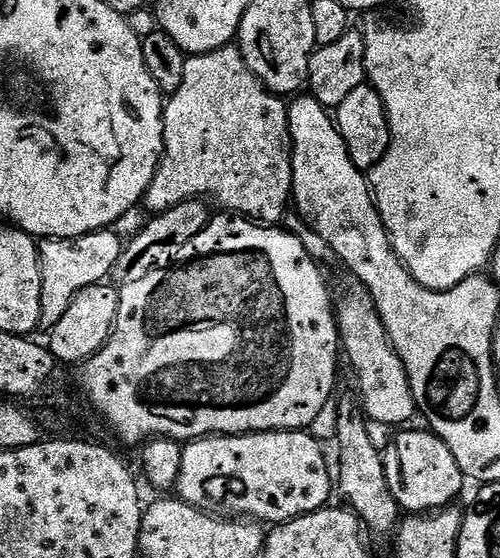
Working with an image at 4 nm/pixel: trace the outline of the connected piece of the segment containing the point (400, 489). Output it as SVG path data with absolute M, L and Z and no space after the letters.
M408 430L399 431L398 433L402 433L395 438L394 445L388 450L385 449L384 452L388 486L392 490L394 500L397 502L399 509L406 514L433 514L453 505L455 503L454 499L462 492L464 477L456 458L452 458L452 450L448 450L448 446L440 437L435 436L429 430L423 430L423 432L404 431Z

